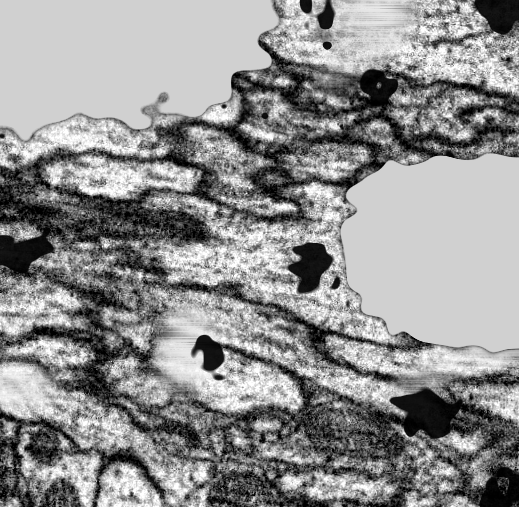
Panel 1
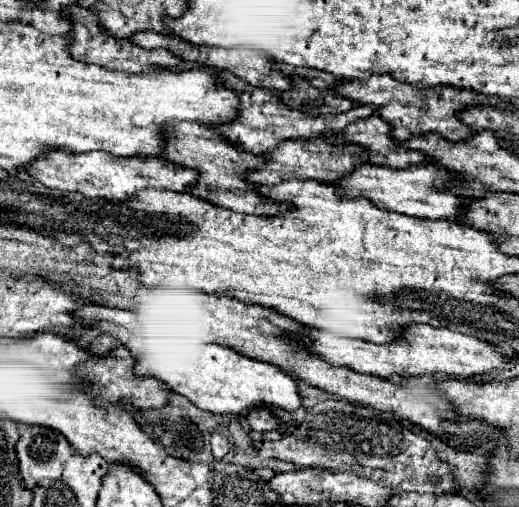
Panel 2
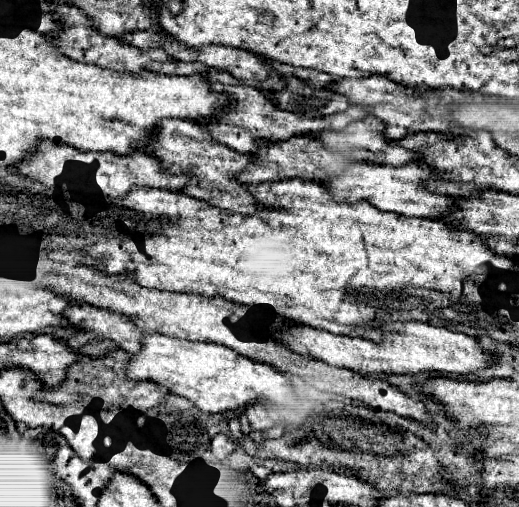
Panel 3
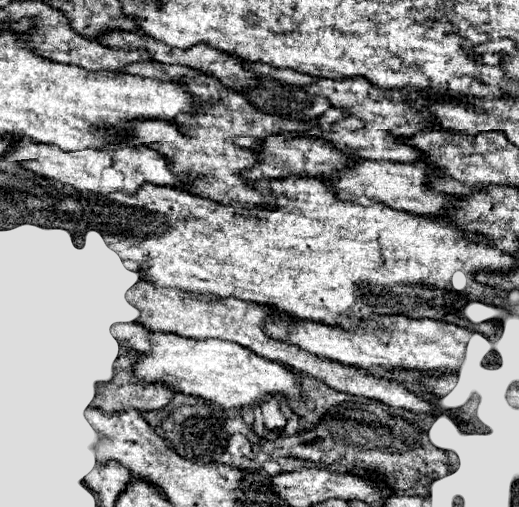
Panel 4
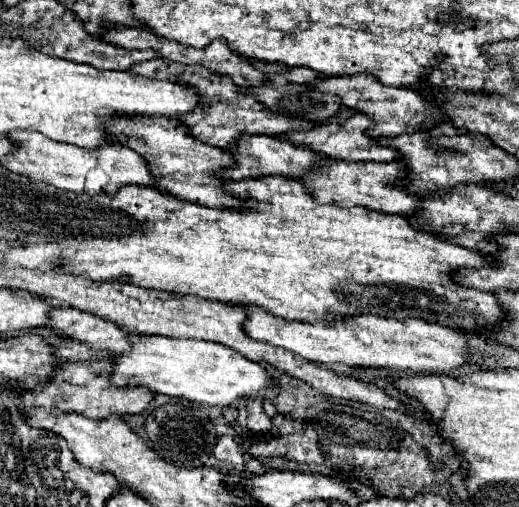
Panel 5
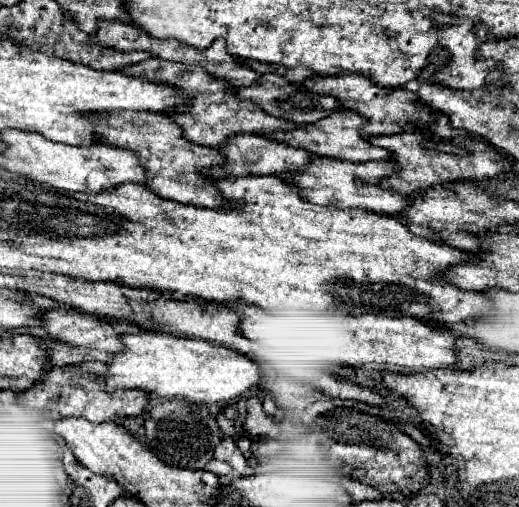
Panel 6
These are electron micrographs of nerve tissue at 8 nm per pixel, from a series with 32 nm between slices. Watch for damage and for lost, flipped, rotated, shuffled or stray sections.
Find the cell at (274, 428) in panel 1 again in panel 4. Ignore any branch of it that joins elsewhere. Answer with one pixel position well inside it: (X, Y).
(274, 421)

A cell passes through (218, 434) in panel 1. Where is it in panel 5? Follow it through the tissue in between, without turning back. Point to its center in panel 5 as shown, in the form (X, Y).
(227, 450)

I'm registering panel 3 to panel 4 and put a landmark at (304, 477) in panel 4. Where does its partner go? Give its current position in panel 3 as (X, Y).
(289, 478)

